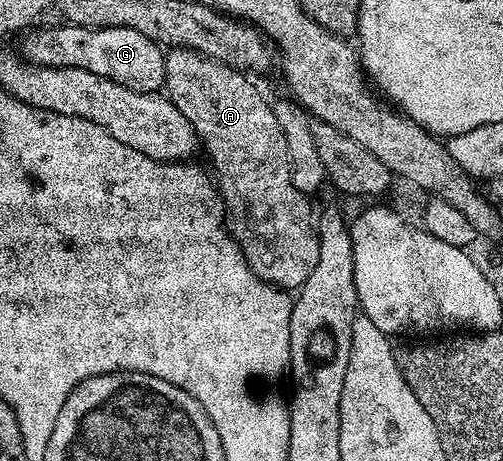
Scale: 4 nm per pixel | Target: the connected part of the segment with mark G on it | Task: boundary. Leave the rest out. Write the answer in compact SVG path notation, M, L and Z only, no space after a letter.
M63 26L62 28L38 28L24 33L19 49L20 55L30 64L38 68L82 68L91 70L91 74L99 74L103 80L119 82L127 86L127 90L136 92L160 93L165 87L165 52L158 45L139 34L139 30L130 28L80 28L79 26Z

